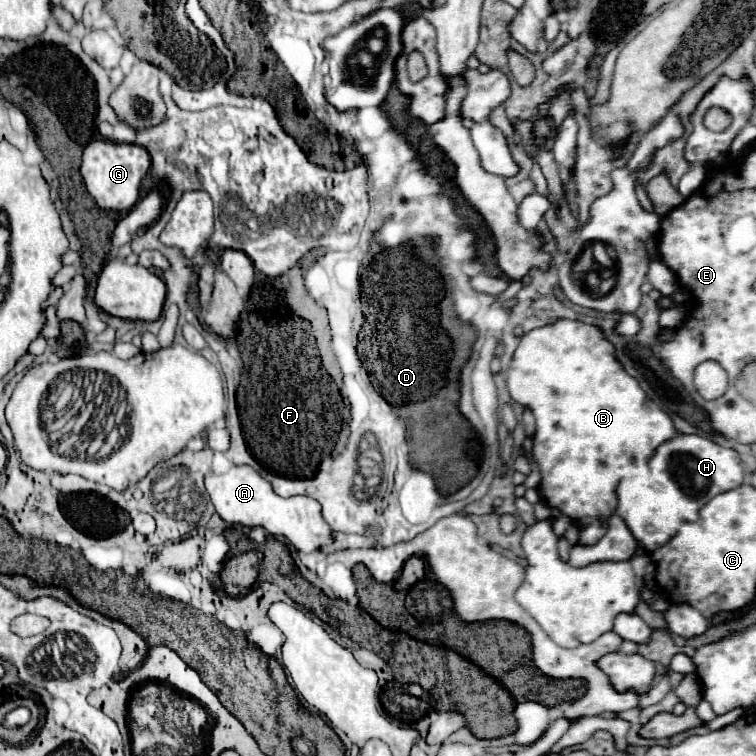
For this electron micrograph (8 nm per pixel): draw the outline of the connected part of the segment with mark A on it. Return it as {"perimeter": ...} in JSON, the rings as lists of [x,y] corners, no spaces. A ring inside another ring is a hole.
{"perimeter":[[[231,466],[225,474],[209,472],[205,476],[205,486],[217,514],[229,524],[263,526],[273,536],[287,536],[299,552],[313,552],[331,542],[331,528],[323,520],[321,504],[317,500],[309,496],[281,498],[273,486],[269,486],[269,480],[261,478],[253,466]]]}

